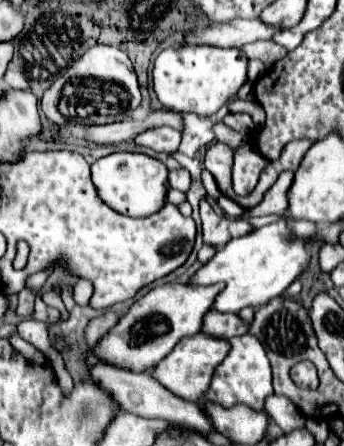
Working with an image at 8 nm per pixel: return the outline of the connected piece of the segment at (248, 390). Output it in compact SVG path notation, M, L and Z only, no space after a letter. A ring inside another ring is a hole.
M250 333L232 337L230 345L232 345L230 355L222 361L222 365L214 373L214 383L210 385L210 395L206 399L202 399L202 403L214 401L214 403L220 403L222 407L232 407L236 403L244 403L244 405L252 407L254 411L262 411L264 399L274 393L272 391L272 369L270 369L266 351L264 351L262 343ZM262 373L270 373L270 375L262 375Z

